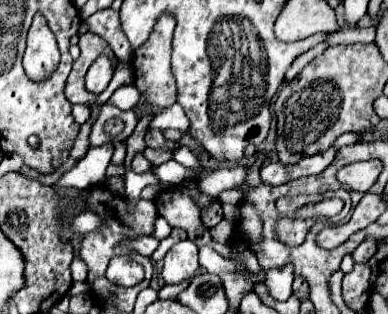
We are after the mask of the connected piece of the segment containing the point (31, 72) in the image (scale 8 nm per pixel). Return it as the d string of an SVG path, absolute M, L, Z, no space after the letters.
M41 16L33 18L33 24L27 34L27 50L23 56L23 68L31 80L45 80L51 72L55 72L59 64L59 48L55 36L51 34L47 22Z

